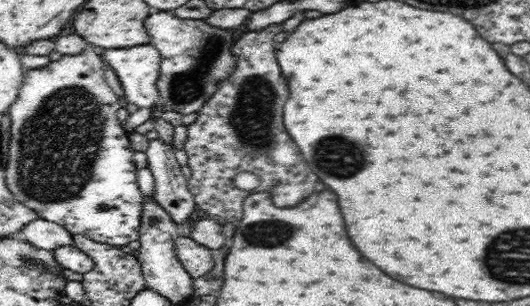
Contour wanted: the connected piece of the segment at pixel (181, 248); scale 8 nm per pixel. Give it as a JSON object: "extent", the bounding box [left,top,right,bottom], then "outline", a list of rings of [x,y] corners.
{"extent":[175,236,213,279],"outline":[[[191,236],[176,239],[175,253],[193,279],[204,276],[213,268],[212,250],[197,243]]]}

